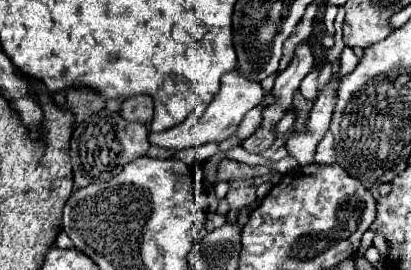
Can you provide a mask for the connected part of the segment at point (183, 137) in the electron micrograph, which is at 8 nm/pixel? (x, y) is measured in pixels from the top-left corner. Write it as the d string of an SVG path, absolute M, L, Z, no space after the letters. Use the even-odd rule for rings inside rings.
M235 68L221 78L221 88L219 88L217 96L213 98L213 102L207 106L207 110L201 114L201 118L195 118L195 120L187 118L185 122L173 126L169 130L163 130L163 132L157 132L157 134L151 132L149 134L149 144L151 146L161 146L161 148L167 148L167 150L183 150L183 148L199 148L199 146L209 144L209 142L223 142L237 132L237 126L241 124L243 116L251 108L261 104L261 100L263 100L261 84L251 82L249 78L243 78L241 72Z

